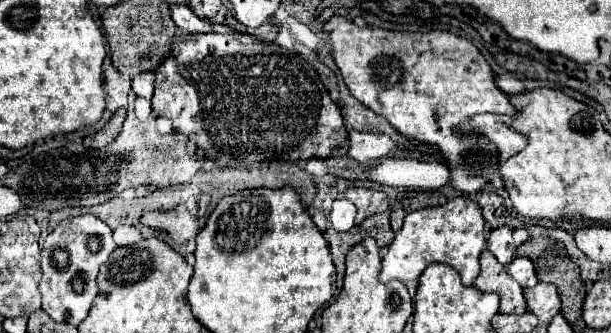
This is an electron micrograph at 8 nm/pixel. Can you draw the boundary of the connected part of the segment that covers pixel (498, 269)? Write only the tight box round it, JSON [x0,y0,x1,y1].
[475,251,525,313]

